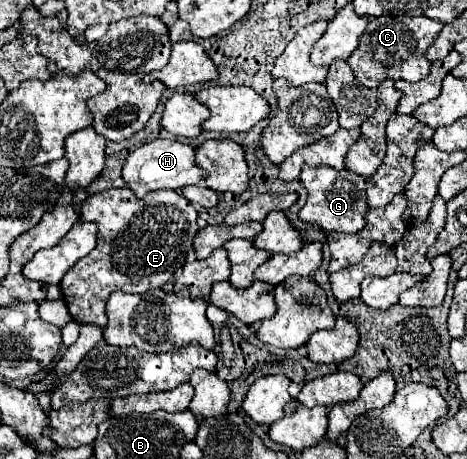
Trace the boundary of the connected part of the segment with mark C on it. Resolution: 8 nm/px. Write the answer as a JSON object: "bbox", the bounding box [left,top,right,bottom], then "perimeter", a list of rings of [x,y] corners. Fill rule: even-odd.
{"bbox":[348,17,443,89],"perimeter":[[[374,17],[368,21],[366,33],[360,37],[360,45],[348,57],[348,65],[352,67],[354,77],[368,89],[376,89],[384,79],[404,79],[404,81],[420,81],[430,73],[430,63],[424,53],[434,43],[443,25],[428,17]]]}

